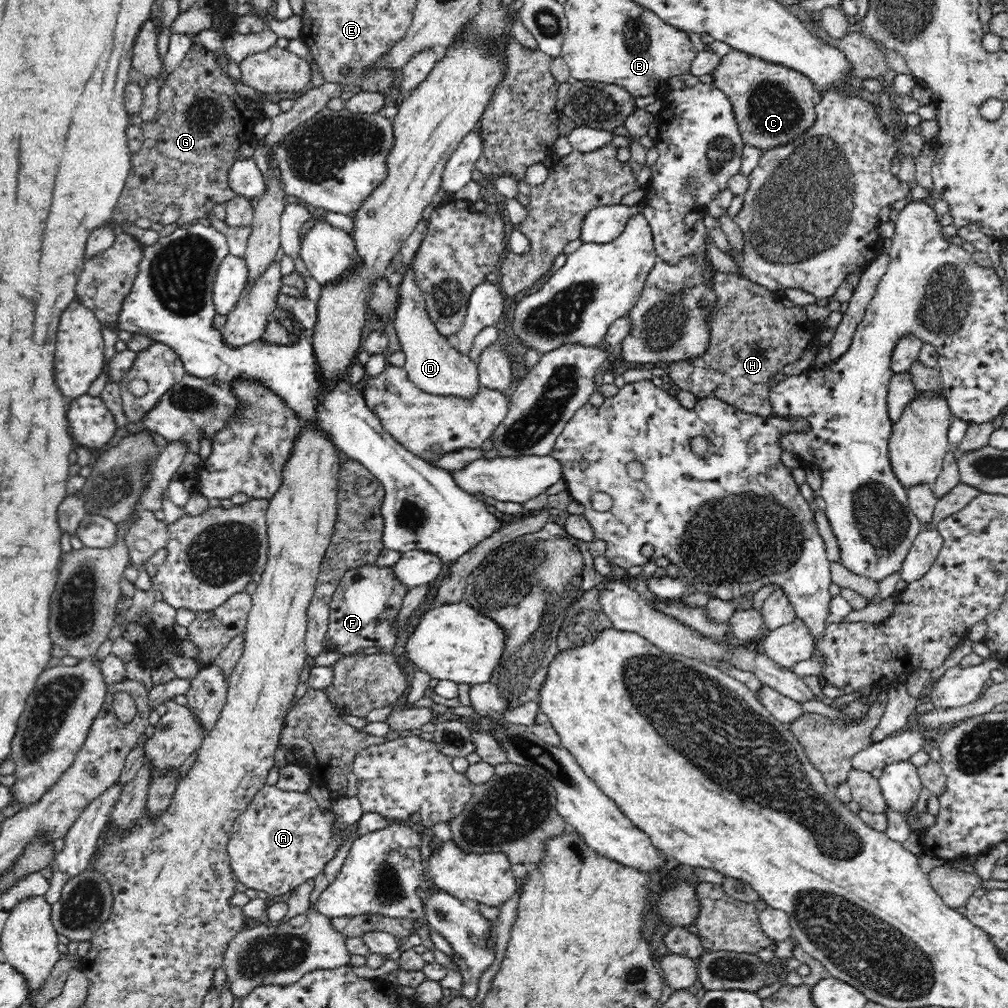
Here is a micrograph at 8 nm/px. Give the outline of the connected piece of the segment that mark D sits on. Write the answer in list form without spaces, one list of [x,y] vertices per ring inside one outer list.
[[[412,267],[406,269],[406,276],[399,287],[397,304],[390,332],[396,344],[405,354],[404,370],[409,380],[420,390],[428,394],[472,398],[480,386],[477,363],[468,355],[460,354],[450,343],[450,338],[442,336],[429,317],[424,295],[418,287]]]

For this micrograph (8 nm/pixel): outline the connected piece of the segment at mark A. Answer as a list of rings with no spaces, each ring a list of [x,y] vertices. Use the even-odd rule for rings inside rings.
[[[266,783],[260,787],[256,796],[252,798],[252,802],[249,802],[248,808],[240,814],[232,827],[233,831],[230,833],[226,849],[234,876],[247,888],[264,890],[270,896],[290,893],[296,886],[304,884],[306,880],[312,880],[318,874],[322,874],[325,865],[338,854],[340,846],[344,844],[342,838],[350,836],[352,832],[356,832],[358,837],[364,836],[368,832],[382,830],[389,824],[384,817],[369,812],[363,812],[356,824],[345,827],[336,828],[334,818],[336,818],[334,812],[332,810],[323,812],[318,802],[307,791],[283,791],[276,785]]]

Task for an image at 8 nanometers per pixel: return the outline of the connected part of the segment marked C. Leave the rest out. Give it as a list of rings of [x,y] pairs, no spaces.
[[[732,49],[721,57],[720,64],[713,70],[712,75],[714,78],[712,84],[719,88],[732,103],[734,117],[744,145],[763,151],[785,146],[794,143],[816,121],[815,107],[822,96],[810,78],[801,72],[773,62],[766,62],[741,50]]]

